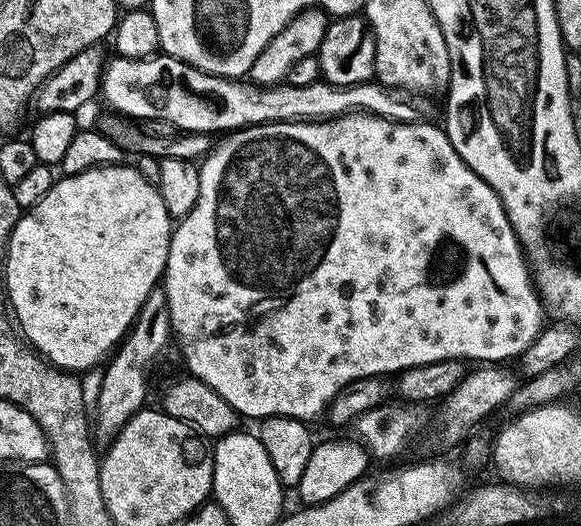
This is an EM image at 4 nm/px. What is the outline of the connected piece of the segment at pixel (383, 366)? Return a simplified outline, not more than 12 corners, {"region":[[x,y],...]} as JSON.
{"region":[[441,126],[217,140],[164,290],[243,420],[518,361],[548,313]]}

